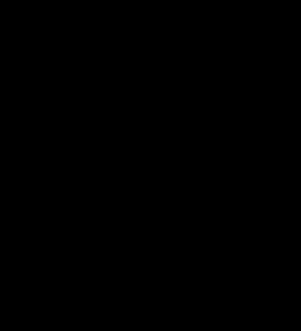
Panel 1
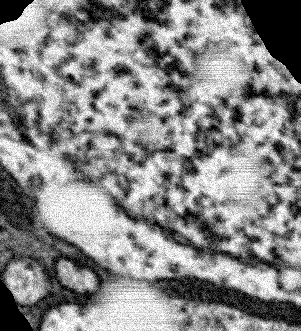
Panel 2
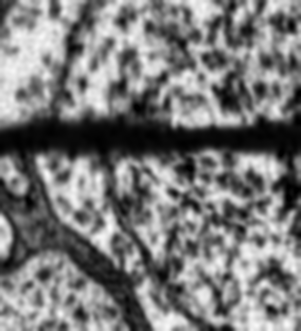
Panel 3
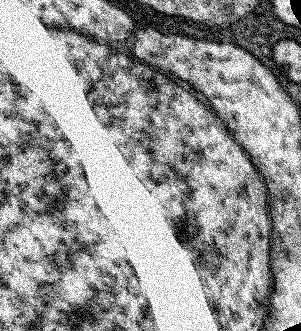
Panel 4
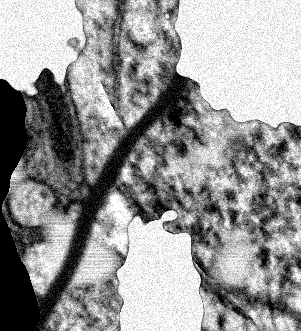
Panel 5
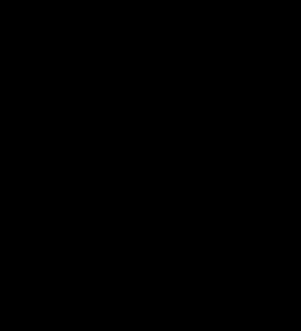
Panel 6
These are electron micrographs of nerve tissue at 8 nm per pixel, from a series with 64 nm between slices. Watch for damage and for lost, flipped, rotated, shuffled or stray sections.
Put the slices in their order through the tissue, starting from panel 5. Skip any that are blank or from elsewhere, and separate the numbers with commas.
5, 2, 3, 4

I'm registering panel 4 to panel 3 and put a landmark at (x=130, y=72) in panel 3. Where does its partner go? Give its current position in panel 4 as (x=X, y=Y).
(x=219, y=269)

